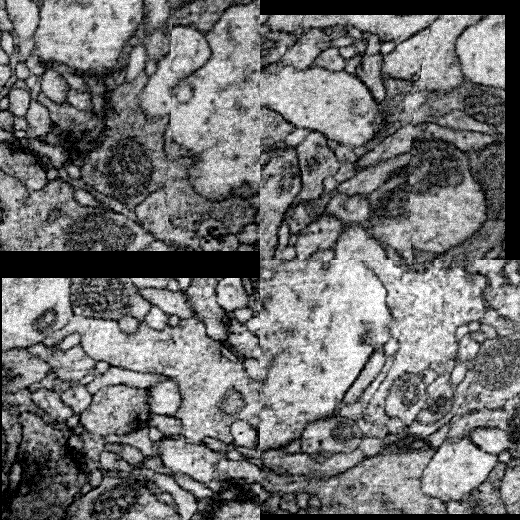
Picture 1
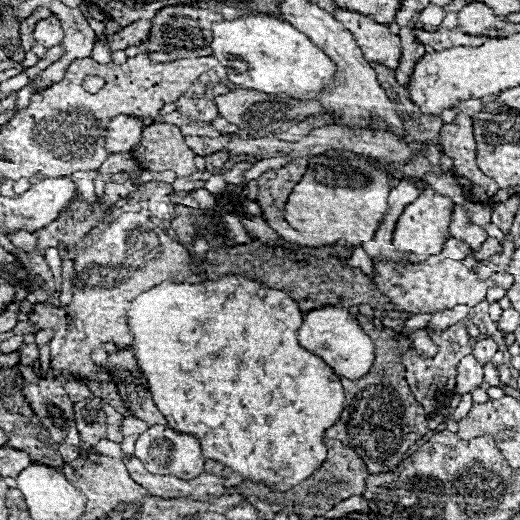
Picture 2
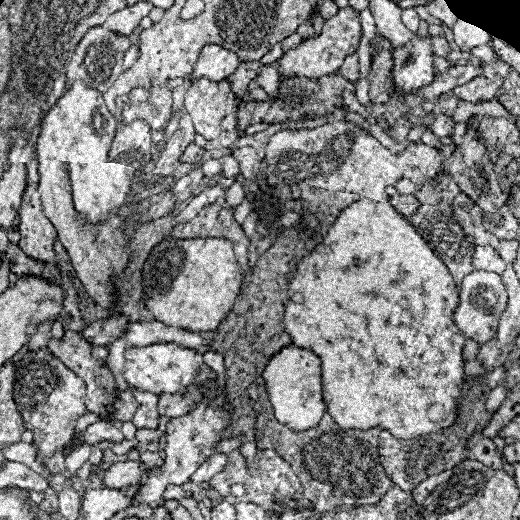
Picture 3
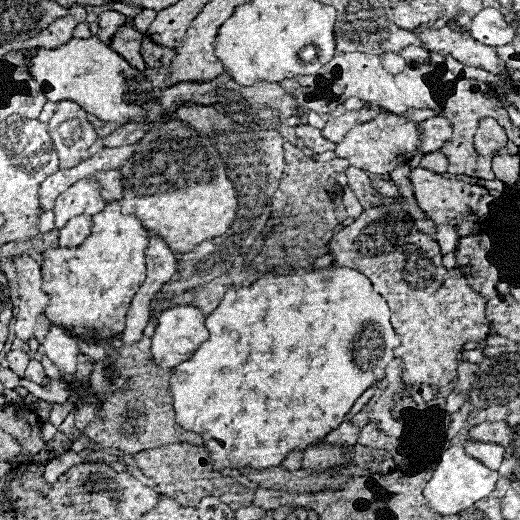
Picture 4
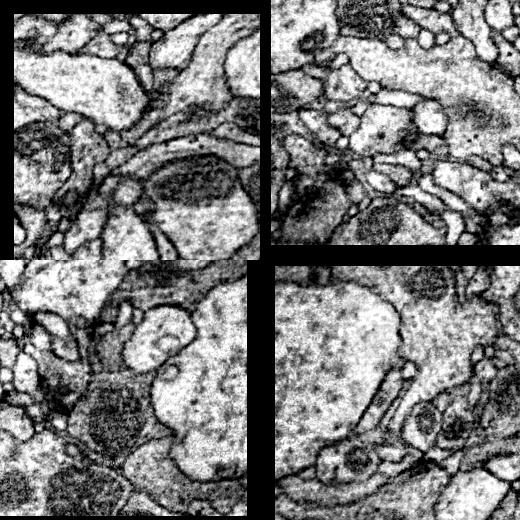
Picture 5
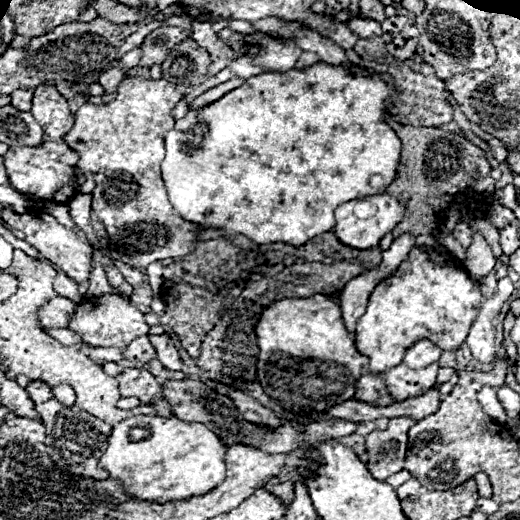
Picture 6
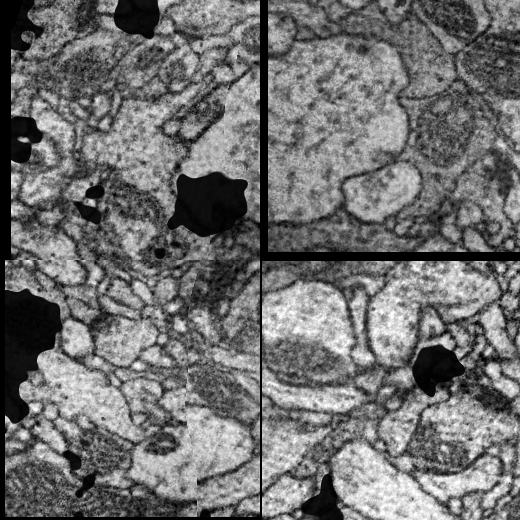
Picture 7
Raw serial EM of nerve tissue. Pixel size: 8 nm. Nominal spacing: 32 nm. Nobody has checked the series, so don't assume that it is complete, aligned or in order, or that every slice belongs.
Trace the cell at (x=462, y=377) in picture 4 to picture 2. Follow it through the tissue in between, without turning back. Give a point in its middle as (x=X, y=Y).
(x=27, y=354)

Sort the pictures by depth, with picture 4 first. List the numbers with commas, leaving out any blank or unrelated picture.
4, 6, 1, 5, 7, 2, 3

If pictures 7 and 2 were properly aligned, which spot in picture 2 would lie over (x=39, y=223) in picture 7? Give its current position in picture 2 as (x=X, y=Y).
(x=11, y=227)

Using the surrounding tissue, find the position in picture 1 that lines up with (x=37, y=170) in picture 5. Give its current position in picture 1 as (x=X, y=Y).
(x=267, y=185)

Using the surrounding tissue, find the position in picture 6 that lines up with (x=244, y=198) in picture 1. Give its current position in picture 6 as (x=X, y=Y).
(x=359, y=62)

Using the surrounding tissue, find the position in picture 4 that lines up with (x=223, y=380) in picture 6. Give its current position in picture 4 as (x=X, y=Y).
(x=249, y=135)

